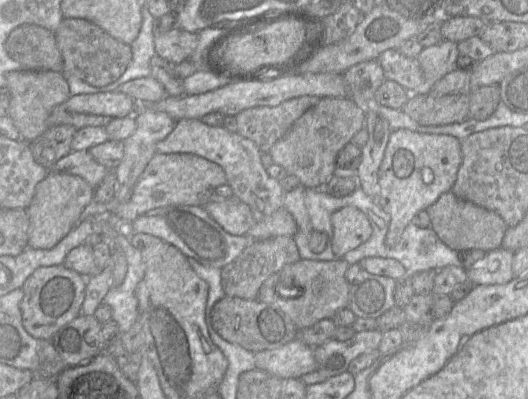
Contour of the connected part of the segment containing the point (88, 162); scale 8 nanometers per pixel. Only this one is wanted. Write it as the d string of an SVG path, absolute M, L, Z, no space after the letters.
M87 150L70 151L48 170L79 176L92 188L96 188L109 172Z

